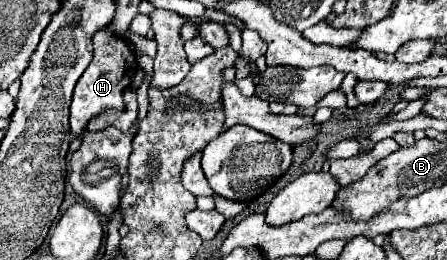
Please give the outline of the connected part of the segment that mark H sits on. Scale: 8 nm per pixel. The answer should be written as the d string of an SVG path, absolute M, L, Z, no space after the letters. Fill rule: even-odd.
M109 28L99 30L93 36L93 42L95 42L93 60L91 60L89 68L83 72L83 76L79 78L79 82L75 86L75 92L73 92L73 100L71 100L69 124L71 124L71 134L75 138L83 136L85 130L87 130L87 124L93 118L97 118L101 112L105 112L107 108L117 108L117 110L125 108L123 92L131 84L131 78L133 78L135 68L137 68L133 50L125 44L125 40L115 36Z

